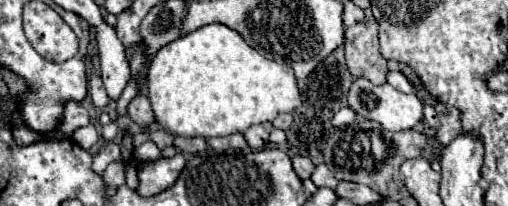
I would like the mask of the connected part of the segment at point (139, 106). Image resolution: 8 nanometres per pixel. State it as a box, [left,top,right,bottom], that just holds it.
[126,93,154,127]

